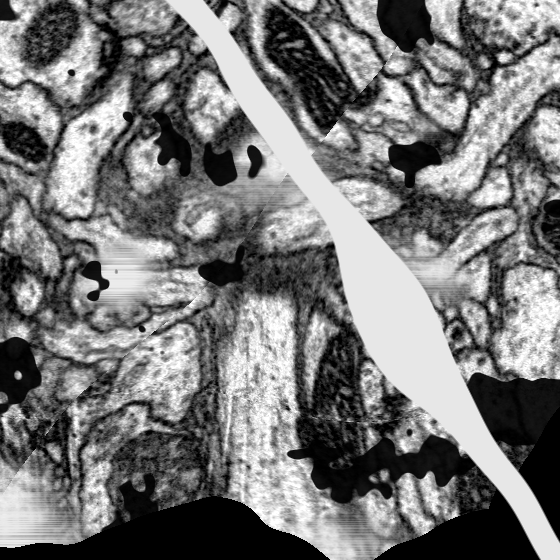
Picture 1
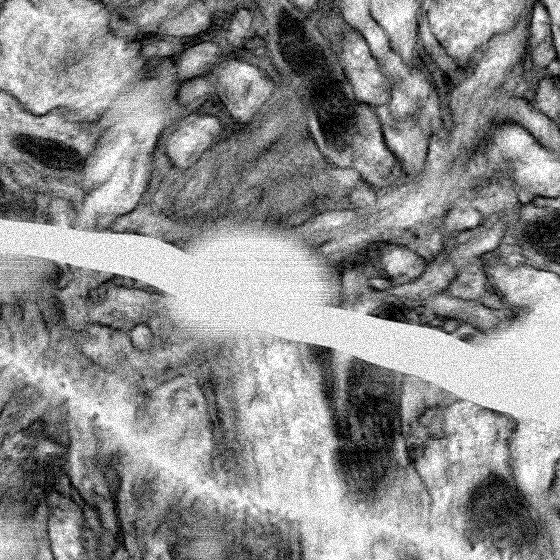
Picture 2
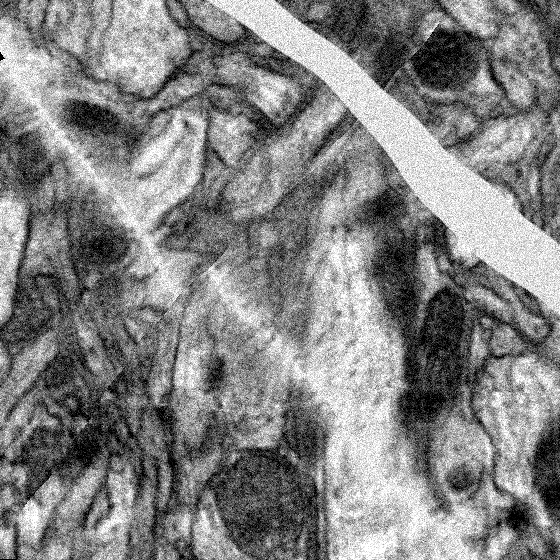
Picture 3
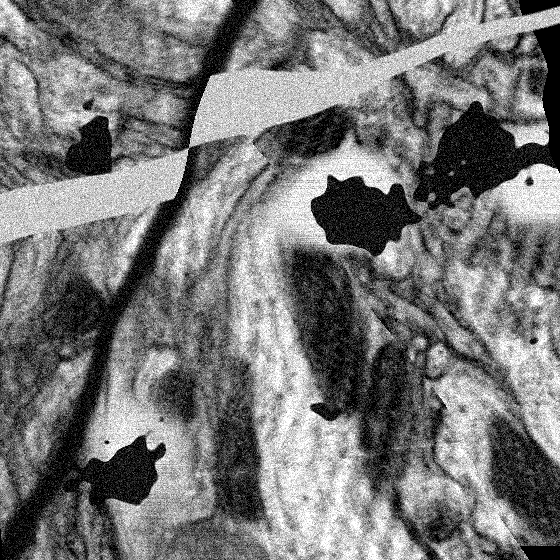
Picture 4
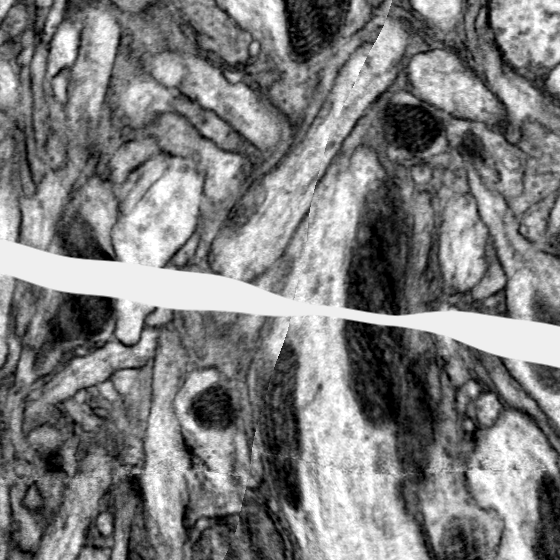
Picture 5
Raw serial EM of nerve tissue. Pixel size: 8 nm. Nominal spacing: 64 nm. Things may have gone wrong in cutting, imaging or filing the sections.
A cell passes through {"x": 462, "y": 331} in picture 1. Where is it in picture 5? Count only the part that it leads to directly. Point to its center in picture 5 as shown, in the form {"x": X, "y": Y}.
{"x": 486, "y": 408}

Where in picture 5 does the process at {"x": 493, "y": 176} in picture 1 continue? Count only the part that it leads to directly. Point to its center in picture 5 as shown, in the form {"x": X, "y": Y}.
{"x": 535, "y": 223}

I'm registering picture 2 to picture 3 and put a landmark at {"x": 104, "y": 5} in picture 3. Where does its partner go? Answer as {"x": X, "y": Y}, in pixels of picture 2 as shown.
{"x": 38, "y": 45}

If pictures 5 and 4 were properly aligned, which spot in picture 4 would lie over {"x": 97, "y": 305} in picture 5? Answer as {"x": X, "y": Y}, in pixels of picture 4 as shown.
{"x": 88, "y": 305}

